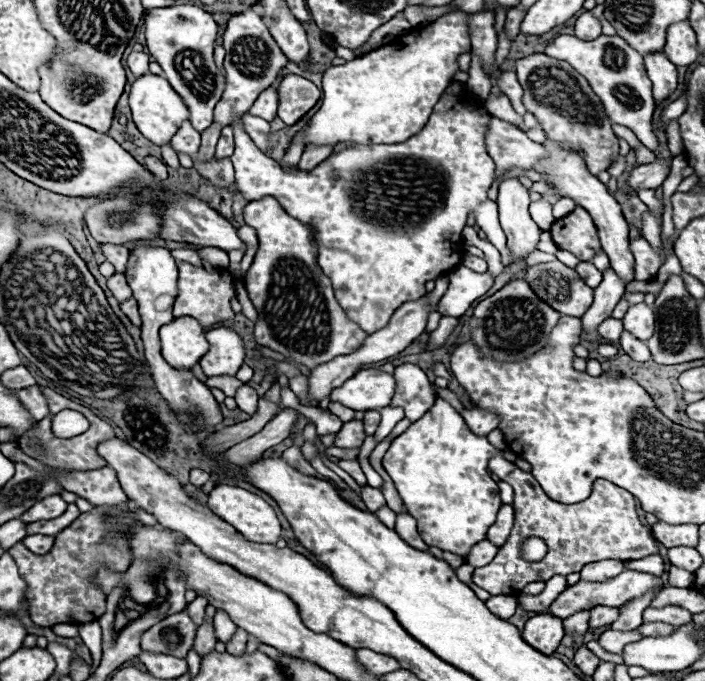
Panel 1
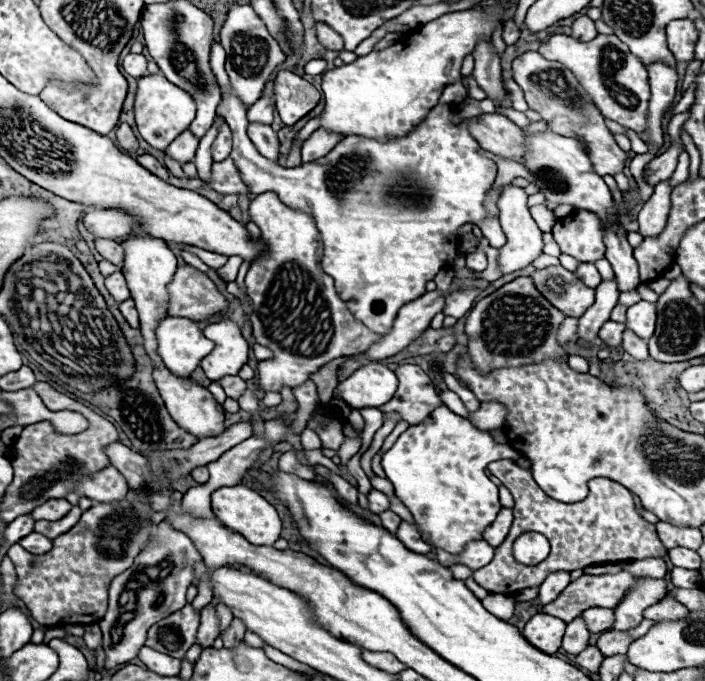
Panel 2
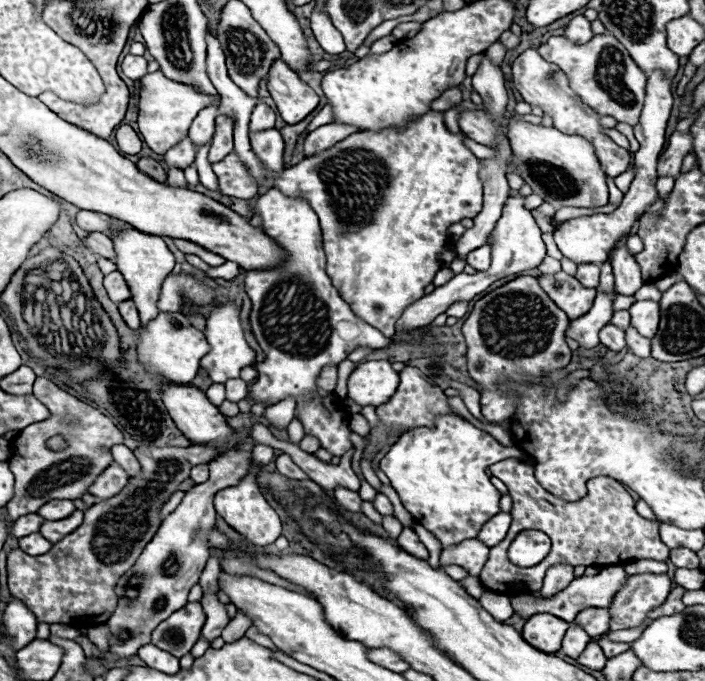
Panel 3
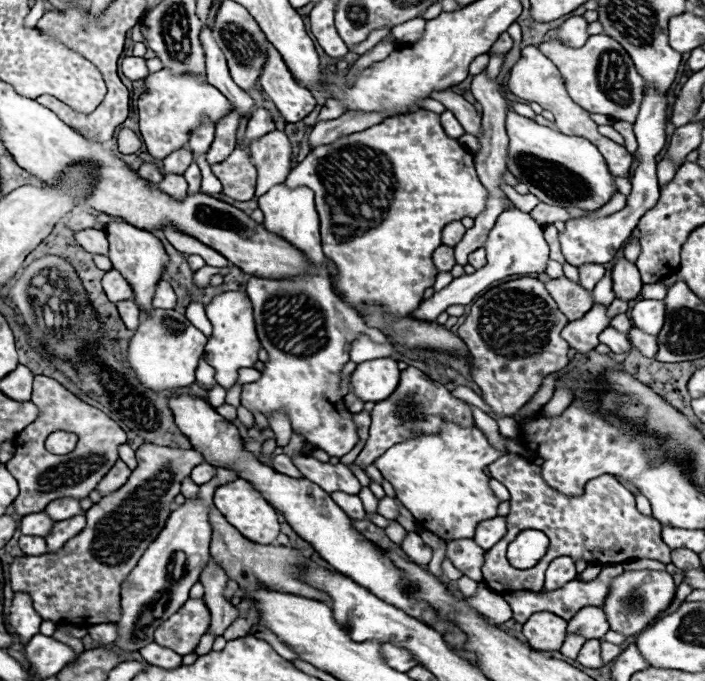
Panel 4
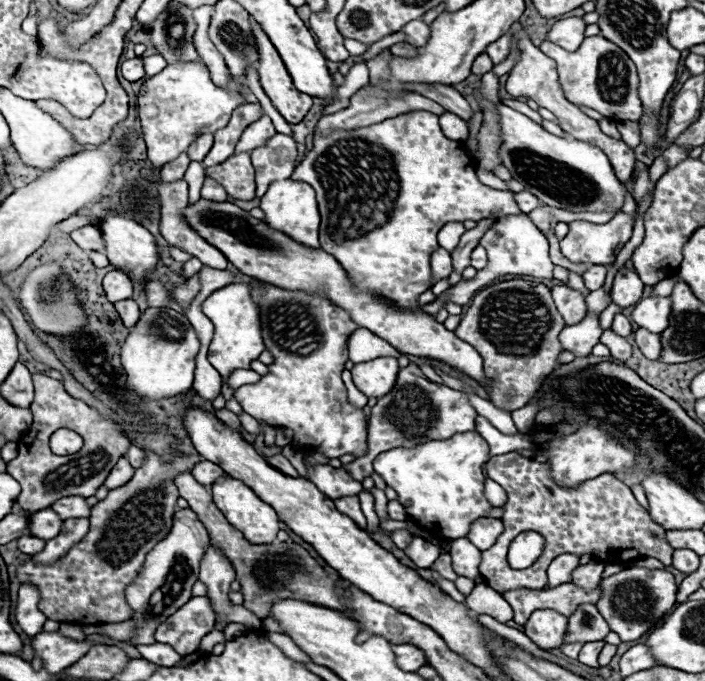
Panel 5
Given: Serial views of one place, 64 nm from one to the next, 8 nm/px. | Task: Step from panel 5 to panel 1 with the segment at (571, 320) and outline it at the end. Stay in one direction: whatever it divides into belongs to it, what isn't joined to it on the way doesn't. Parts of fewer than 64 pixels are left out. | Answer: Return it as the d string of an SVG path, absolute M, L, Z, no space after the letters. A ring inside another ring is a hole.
M558 260L530 266L526 282L562 316L582 316L592 304L592 288L582 282L576 270Z

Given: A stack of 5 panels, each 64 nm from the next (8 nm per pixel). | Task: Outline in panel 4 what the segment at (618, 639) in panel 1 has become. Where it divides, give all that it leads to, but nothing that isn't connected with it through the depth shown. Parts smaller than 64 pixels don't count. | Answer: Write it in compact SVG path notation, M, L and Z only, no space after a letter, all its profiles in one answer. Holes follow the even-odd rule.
M602 640L602 654L600 654L600 658L602 658L602 662L604 662L604 664L608 664L610 660L614 660L620 652L622 652L622 650L620 650L620 646L610 644L610 642L604 642L604 640Z

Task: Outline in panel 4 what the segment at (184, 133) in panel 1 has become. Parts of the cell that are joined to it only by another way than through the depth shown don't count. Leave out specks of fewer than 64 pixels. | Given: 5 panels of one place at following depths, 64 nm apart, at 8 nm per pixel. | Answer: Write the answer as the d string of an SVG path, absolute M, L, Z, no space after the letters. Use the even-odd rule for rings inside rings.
M180 148L174 154L170 154L168 158L162 160L164 164L164 174L184 174L184 170L192 164L192 152L188 148Z

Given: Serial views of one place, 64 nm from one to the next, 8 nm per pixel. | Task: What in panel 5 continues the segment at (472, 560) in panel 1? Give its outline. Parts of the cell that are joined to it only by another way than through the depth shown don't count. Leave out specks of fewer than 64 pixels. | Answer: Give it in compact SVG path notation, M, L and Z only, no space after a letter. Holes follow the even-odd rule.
M458 538L452 542L450 556L452 556L452 568L458 576L466 576L466 578L480 576L480 572L478 572L480 550L476 546L472 546L466 538Z

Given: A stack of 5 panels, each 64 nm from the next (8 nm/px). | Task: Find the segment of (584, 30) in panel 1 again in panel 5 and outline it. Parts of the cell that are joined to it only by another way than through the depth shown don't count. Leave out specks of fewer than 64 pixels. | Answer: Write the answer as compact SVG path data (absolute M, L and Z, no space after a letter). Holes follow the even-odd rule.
M566 18L566 20L558 20L550 32L548 32L548 40L558 44L560 48L572 52L576 50L582 40L584 40L584 28L586 24L582 22L582 18Z

